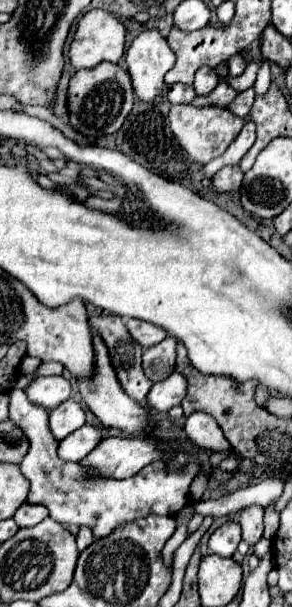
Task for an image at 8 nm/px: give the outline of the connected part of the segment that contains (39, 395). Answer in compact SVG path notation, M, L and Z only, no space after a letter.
M62 375L60 377L36 377L30 381L24 393L34 405L40 405L50 411L52 407L58 407L62 401L70 397L70 383Z

